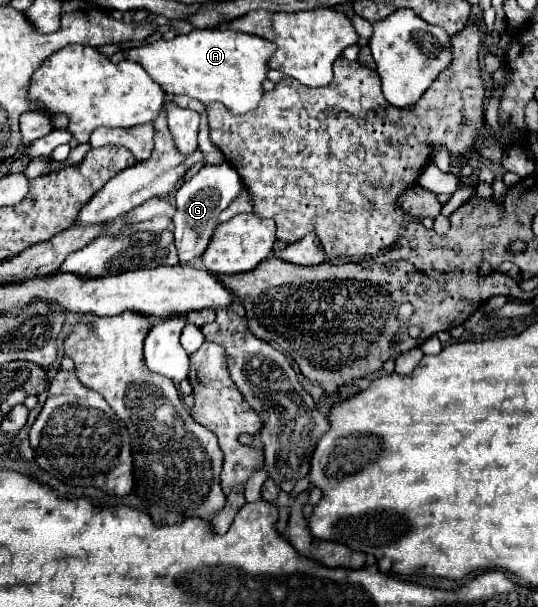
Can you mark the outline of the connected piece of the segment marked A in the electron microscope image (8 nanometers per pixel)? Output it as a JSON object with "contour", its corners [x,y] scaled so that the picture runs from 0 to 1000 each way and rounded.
{"contour":[[[359,49],[322,66],[292,66],[262,79],[243,79],[206,92],[210,102],[247,99],[310,152],[366,161],[377,171],[407,168],[433,188],[474,181],[489,158],[489,135],[500,119],[500,96],[511,72],[481,59],[429,49]]]}

